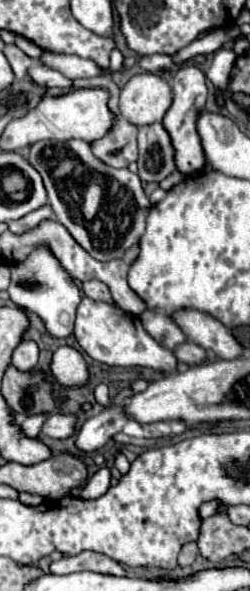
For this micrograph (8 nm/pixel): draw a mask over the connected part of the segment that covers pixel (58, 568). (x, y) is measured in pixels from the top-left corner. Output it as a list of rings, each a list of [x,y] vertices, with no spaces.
[[[83,551],[79,555],[63,557],[49,567],[55,575],[67,575],[75,571],[95,571],[95,573],[107,573],[107,575],[125,575],[125,569],[111,557],[95,551]]]

